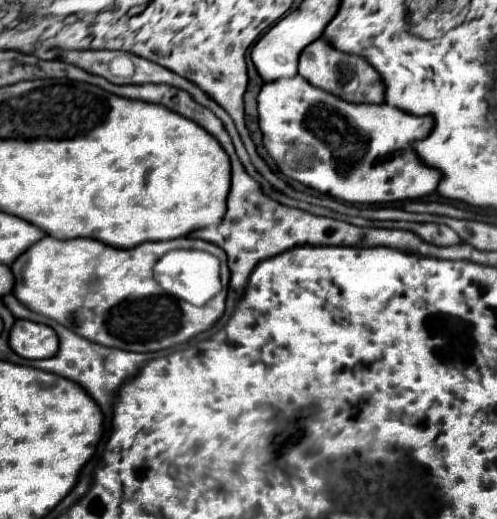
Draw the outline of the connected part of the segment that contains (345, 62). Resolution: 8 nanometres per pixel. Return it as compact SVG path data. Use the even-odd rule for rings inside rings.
M325 38L311 42L299 58L299 74L307 78L313 86L319 86L331 94L347 98L349 102L383 102L385 100L385 82L379 72L361 56L353 56L337 50Z

